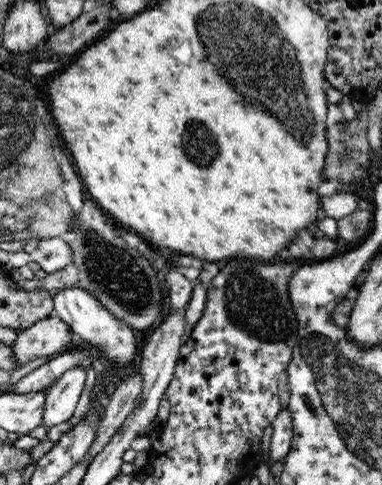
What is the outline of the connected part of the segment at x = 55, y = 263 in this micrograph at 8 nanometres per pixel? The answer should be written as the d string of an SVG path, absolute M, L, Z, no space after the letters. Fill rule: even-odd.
M60 237L41 239L37 248L30 254L31 260L38 262L46 273L52 274L58 270L64 270L68 264L72 264L73 252L70 245L62 241Z

